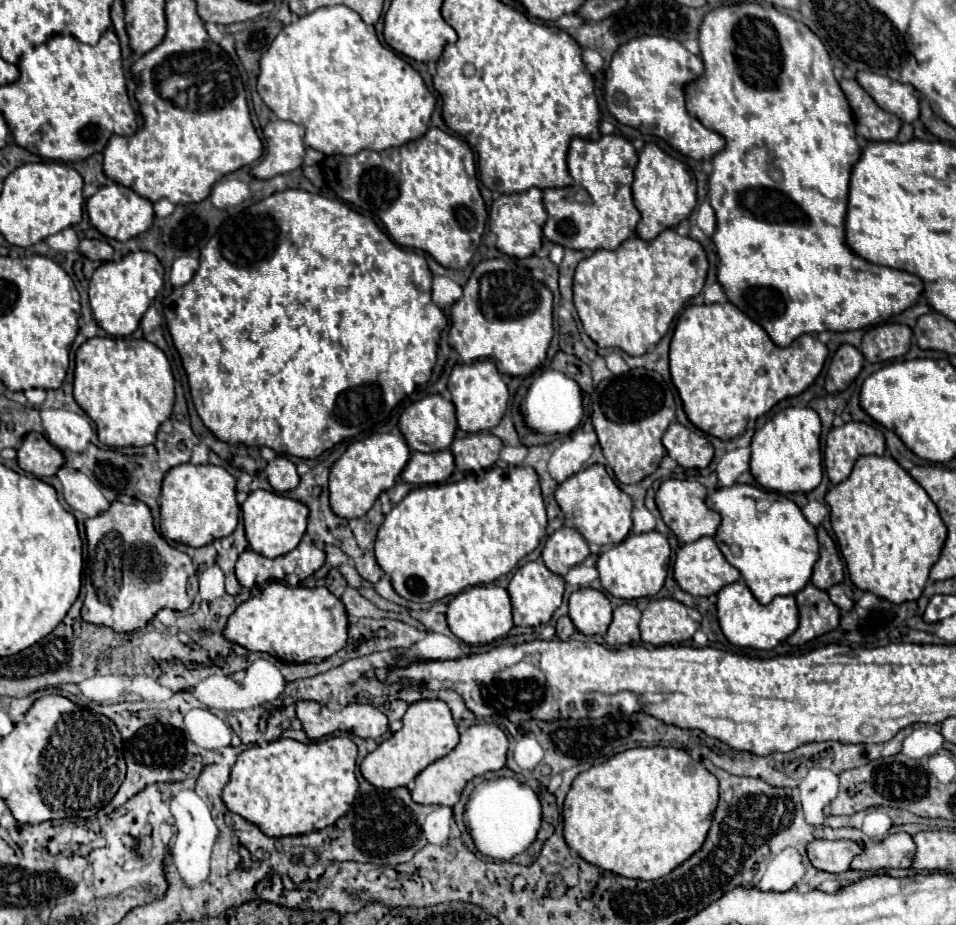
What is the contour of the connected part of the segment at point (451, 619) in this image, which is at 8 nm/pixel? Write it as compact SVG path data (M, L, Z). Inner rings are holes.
M497 584L487 586L473 586L459 592L447 608L447 624L451 632L465 644L489 644L497 638L503 638L513 628L513 614L511 614L511 598L509 592Z

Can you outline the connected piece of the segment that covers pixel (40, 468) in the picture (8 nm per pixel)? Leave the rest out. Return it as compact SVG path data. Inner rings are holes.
M29 432L17 450L17 462L25 472L37 478L45 478L53 476L65 464L65 458L55 446L49 444L43 434Z

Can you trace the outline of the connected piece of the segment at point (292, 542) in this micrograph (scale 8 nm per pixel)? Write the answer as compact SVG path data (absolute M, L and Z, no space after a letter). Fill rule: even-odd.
M255 490L241 504L241 510L243 510L243 524L245 524L245 536L247 536L249 546L267 558L277 558L277 556L291 552L293 548L297 548L297 544L301 542L301 538L307 530L309 508L305 508L305 504L301 504L293 498L281 496L277 492Z

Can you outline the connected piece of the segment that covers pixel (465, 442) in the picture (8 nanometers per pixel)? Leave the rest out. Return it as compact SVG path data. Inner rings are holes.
M491 432L471 433L455 440L451 452L455 454L455 464L464 473L479 473L481 469L489 469L497 460L503 448L501 438Z

